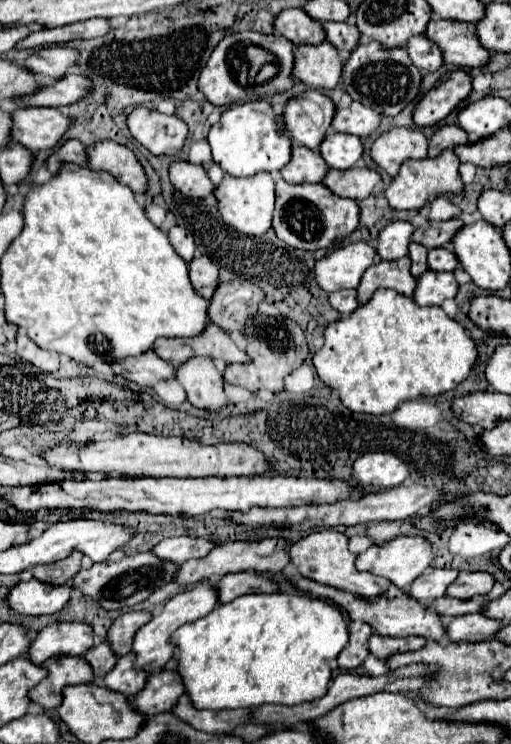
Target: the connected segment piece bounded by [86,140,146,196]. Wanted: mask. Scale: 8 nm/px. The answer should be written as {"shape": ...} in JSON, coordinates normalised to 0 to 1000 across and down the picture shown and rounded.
{"shape":[[[200,188],[168,196],[172,210],[172,226],[176,228],[207,228],[215,231],[231,245],[258,253],[262,261],[282,261],[286,253],[286,234],[266,215],[262,204],[250,202],[239,194],[227,194],[219,188]]]}

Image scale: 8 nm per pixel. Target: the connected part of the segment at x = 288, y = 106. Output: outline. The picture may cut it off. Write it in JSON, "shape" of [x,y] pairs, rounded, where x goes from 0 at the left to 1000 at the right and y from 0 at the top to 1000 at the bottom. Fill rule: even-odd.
{"shape":[[[599,121],[556,140],[552,177],[560,177],[571,191],[618,202],[646,172],[654,148],[654,137],[626,121]]]}

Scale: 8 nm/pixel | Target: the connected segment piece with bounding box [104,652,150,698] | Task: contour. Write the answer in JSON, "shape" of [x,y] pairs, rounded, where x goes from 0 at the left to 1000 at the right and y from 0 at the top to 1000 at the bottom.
{"shape":[[[254,876],[231,884],[231,892],[223,895],[223,901],[207,906],[204,919],[207,925],[239,930],[250,938],[258,938],[278,927],[278,919],[286,919],[290,909],[294,909],[290,903],[270,903],[270,898],[262,898],[262,876]]]}

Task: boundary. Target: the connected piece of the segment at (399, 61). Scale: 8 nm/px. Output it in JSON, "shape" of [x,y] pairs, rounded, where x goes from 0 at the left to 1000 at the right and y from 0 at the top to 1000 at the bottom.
{"shape":[[[708,54],[693,70],[685,70],[685,78],[673,83],[669,94],[669,110],[677,116],[677,124],[689,134],[701,134],[724,145],[732,145],[740,153],[775,156],[795,140],[802,140],[818,121],[826,99],[822,94],[802,83],[791,65],[751,65],[748,59],[732,54]]]}

